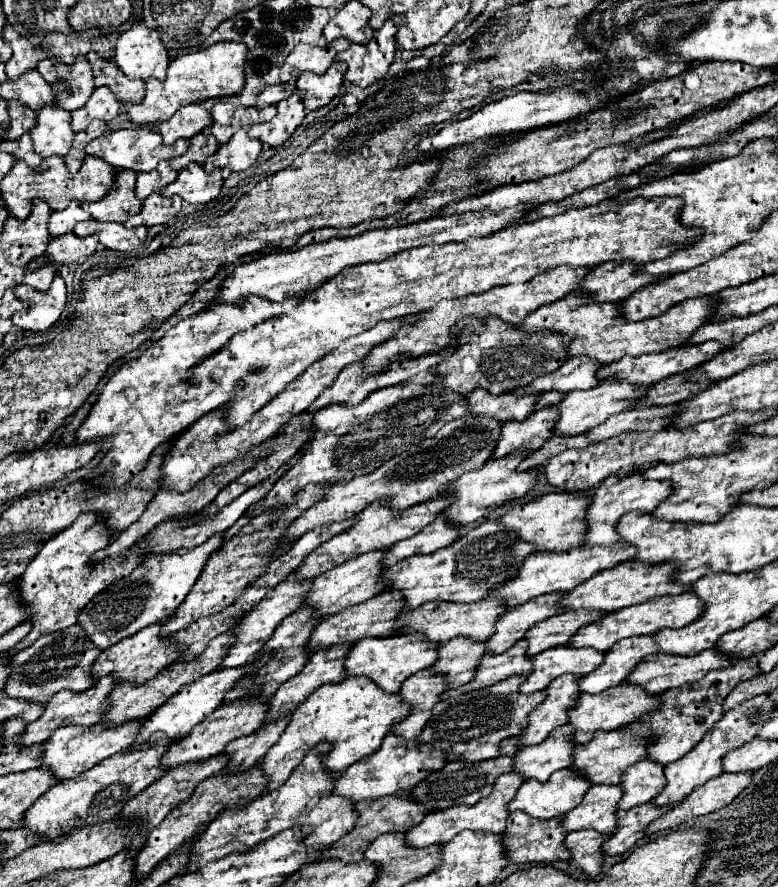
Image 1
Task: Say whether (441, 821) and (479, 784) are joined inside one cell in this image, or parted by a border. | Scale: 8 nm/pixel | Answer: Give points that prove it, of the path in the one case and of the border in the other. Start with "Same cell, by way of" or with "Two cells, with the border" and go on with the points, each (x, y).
Two cells, with the border (431, 811), (442, 811), (457, 805), (477, 804), (480, 800), (482, 800), (482, 798), (487, 798), (492, 793), (494, 784), (501, 775), (513, 771)

